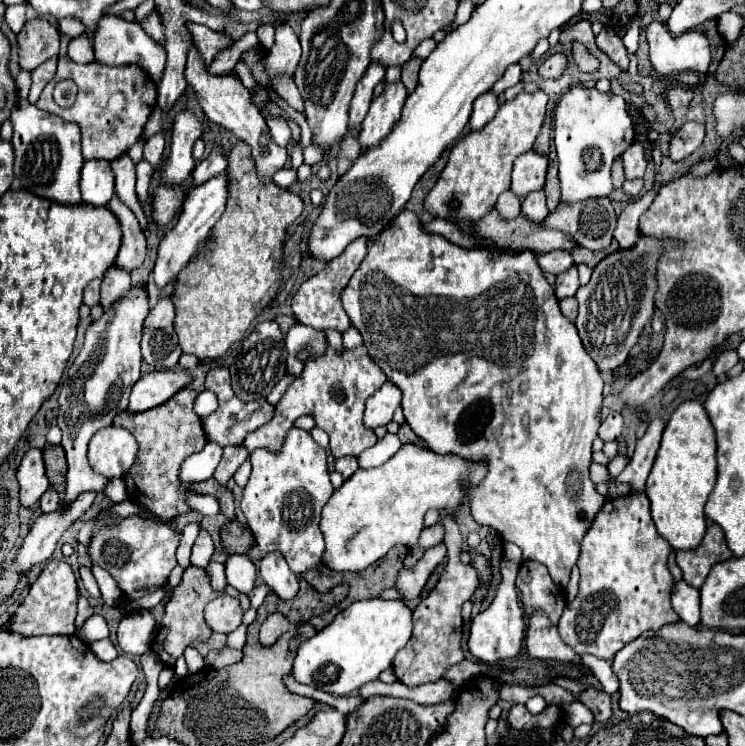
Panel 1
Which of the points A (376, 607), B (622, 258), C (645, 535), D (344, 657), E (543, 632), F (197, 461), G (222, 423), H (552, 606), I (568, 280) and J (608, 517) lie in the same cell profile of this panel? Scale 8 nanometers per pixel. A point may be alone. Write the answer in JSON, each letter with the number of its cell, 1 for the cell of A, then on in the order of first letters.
{"A":1,"B":2,"C":3,"D":1,"E":4,"F":5,"G":6,"H":7,"I":8,"J":3}

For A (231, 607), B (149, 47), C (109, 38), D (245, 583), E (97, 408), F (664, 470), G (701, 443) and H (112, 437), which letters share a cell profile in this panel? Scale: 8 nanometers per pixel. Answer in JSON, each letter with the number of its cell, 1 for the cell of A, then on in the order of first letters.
{"A":1,"B":2,"C":2,"D":3,"E":4,"F":5,"G":5,"H":6}

